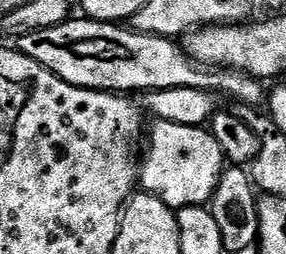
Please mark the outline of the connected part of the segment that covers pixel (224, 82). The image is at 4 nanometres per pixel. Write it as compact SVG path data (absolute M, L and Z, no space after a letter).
M68 19L57 27L45 27L41 31L21 35L17 39L19 52L53 71L53 75L65 79L65 83L82 89L142 95L152 89L193 87L210 89L216 95L224 93L227 97L236 97L235 101L240 105L255 107L257 103L264 102L265 89L262 89L262 82L258 78L235 69L196 65L170 37L137 33L130 27L109 21L75 20Z

